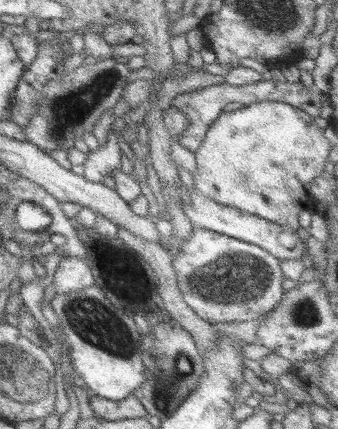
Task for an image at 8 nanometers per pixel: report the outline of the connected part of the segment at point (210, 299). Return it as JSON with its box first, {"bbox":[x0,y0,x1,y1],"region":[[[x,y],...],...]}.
{"bbox":[171,228,285,326],"region":[[[195,228],[190,238],[186,238],[179,245],[178,254],[171,261],[178,275],[178,289],[182,293],[183,301],[200,319],[213,326],[215,323],[242,323],[257,319],[268,311],[273,311],[283,297],[282,282],[285,277],[278,259],[256,244],[232,239],[204,228]]]}

